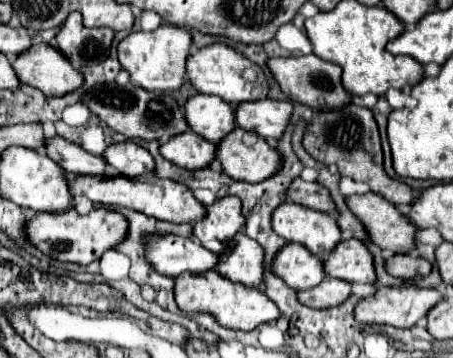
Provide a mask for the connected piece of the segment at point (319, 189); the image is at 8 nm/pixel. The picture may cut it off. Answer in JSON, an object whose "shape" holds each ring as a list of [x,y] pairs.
{"shape":[[[301,177],[293,179],[293,183],[289,185],[287,201],[305,205],[305,207],[315,209],[315,211],[331,211],[331,209],[335,209],[333,201],[329,197],[329,191],[323,185],[303,181]]]}

